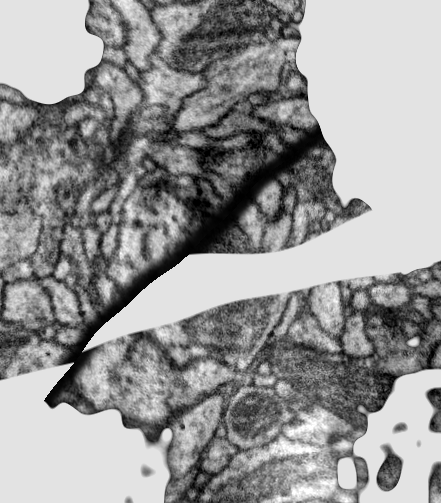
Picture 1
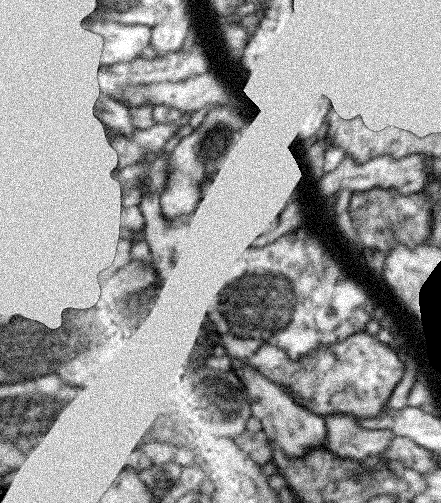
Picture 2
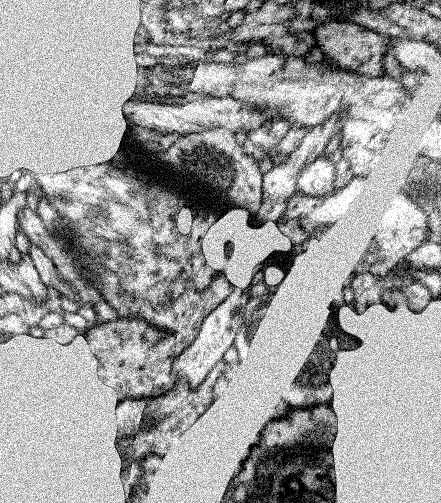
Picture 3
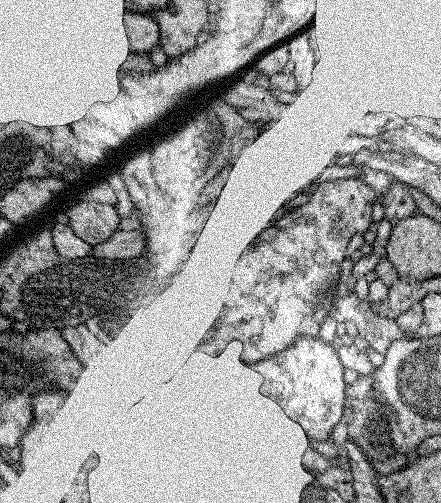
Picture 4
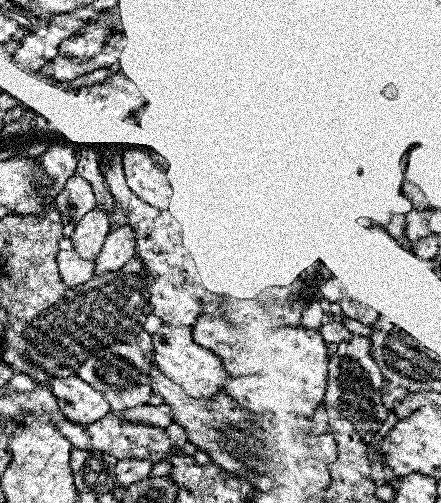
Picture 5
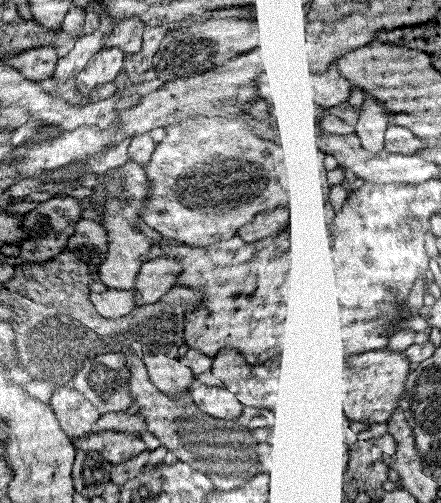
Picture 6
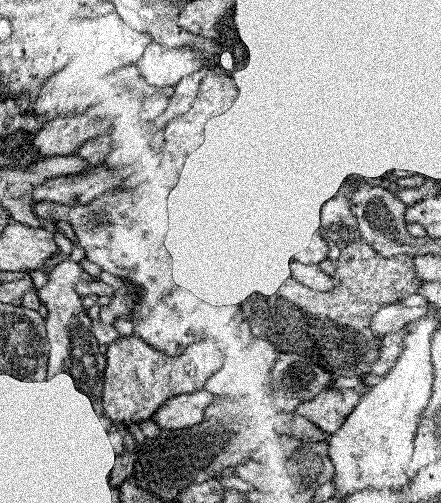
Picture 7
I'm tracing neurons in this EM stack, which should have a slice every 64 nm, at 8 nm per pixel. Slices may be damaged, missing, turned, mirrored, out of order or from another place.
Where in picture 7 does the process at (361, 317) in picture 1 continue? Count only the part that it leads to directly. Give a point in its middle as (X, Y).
(308, 274)

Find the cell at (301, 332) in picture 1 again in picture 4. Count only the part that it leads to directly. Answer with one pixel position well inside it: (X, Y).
(126, 245)

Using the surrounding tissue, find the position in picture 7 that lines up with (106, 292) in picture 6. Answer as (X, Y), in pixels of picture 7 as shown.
(327, 273)

